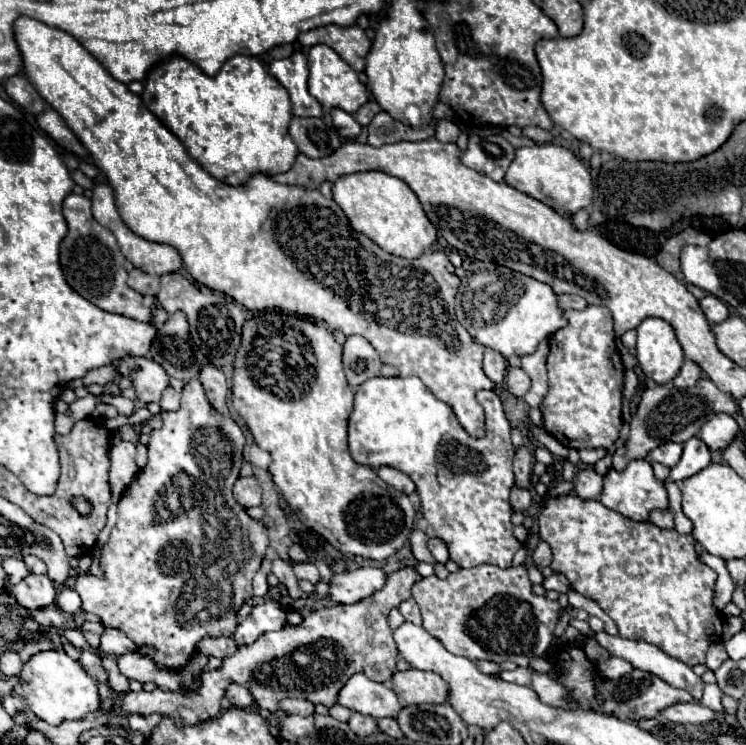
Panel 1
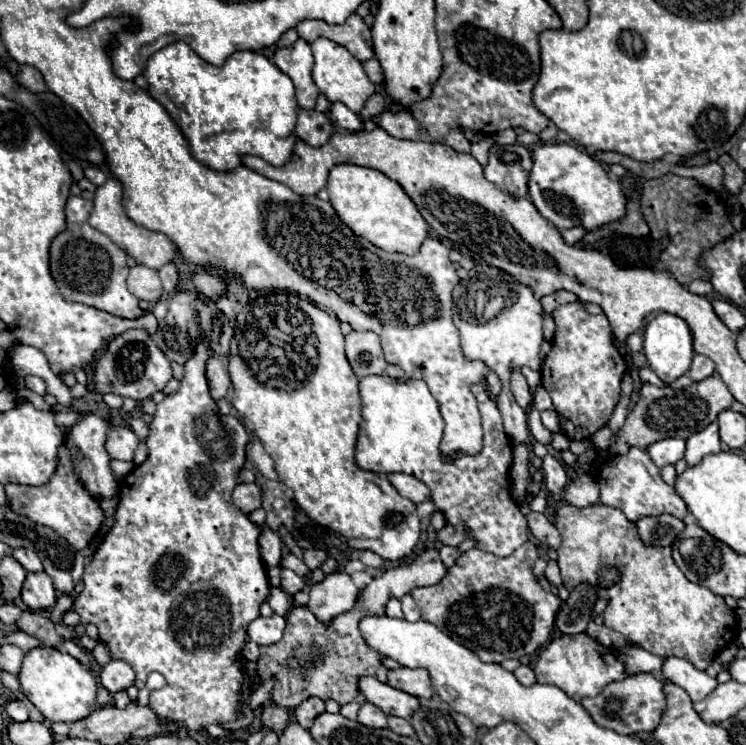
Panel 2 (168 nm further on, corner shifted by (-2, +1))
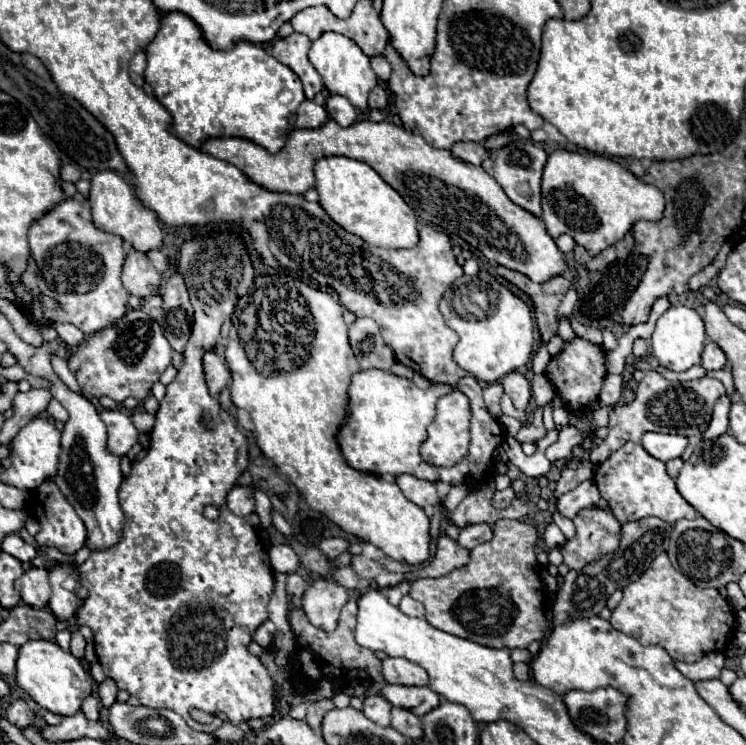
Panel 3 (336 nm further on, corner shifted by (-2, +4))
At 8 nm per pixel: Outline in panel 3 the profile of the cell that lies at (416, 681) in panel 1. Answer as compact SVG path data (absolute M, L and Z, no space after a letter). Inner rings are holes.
M386 658L382 668L384 680L388 684L404 684L404 686L428 686L428 674L414 662L404 658Z

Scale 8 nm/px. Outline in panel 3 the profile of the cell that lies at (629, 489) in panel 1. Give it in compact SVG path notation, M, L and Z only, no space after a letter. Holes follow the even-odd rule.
M626 442L620 450L612 452L610 458L594 468L594 482L600 496L608 502L614 516L626 524L632 520L642 520L646 516L658 516L668 524L676 524L680 518L696 518L696 510L680 496L676 482L666 474L664 462L650 456L642 444Z

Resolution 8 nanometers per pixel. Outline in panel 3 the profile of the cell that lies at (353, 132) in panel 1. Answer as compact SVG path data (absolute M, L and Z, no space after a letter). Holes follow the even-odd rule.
M332 94L328 100L326 100L326 112L328 116L338 122L340 126L350 126L356 122L356 108L344 98L344 96L338 96L338 94Z

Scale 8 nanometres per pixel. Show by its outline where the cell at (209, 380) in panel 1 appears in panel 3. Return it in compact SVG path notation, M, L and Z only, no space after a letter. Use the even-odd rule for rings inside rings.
M212 350L204 354L204 374L206 374L206 384L210 388L210 394L218 398L220 390L230 382L230 370L224 360L220 360Z

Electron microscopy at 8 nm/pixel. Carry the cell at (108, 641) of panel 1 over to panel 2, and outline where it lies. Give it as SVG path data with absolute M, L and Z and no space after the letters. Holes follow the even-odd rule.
M98 641L96 649L92 651L92 657L94 657L94 663L96 663L98 667L104 667L104 665L110 661L110 653L108 653L108 647L106 647L102 641Z

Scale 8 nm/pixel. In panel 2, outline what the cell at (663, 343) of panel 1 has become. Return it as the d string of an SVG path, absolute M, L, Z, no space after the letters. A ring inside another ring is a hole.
M658 313L644 331L644 355L650 363L650 367L656 371L656 375L664 383L672 383L678 377L682 377L692 363L694 357L694 347L692 347L692 331L688 323L672 313Z

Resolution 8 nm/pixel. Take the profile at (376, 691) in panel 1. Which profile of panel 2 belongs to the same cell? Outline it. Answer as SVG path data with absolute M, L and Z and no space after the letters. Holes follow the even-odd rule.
M362 677L360 691L364 693L366 701L380 707L386 715L390 713L390 715L396 715L402 719L410 719L412 713L420 707L420 701L414 695L408 695L386 683L380 683L374 677Z

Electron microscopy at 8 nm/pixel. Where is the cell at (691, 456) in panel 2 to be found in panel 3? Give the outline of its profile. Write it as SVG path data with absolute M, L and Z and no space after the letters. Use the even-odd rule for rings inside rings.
M722 396L714 406L710 426L704 432L704 440L716 440L728 432L728 410L730 410L730 398Z

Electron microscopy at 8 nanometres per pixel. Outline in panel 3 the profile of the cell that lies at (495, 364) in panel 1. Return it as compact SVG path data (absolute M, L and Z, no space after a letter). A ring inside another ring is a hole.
M492 382L488 384L488 388L484 390L484 402L486 402L486 408L490 414L494 414L496 418L500 418L502 410L500 410L500 396L504 394L504 388L500 382Z

